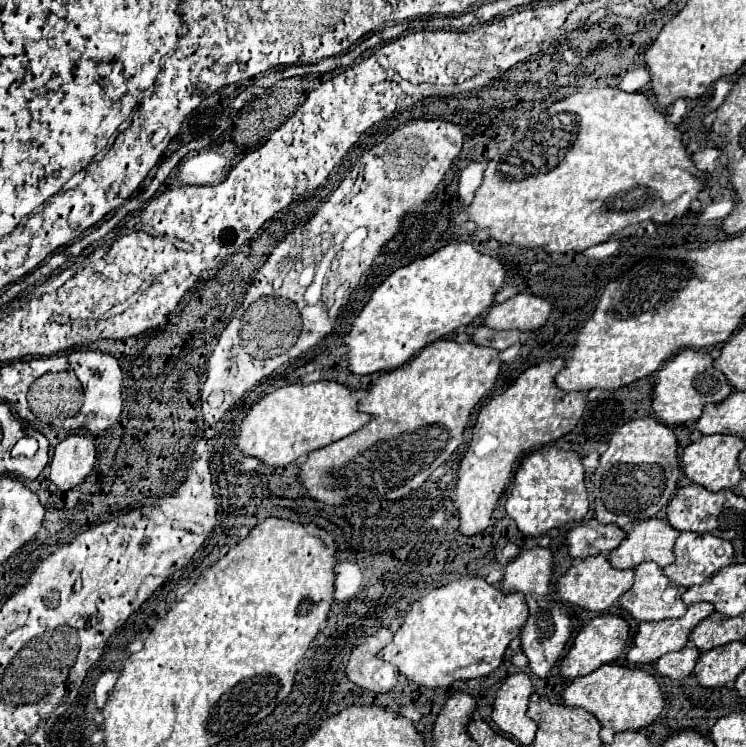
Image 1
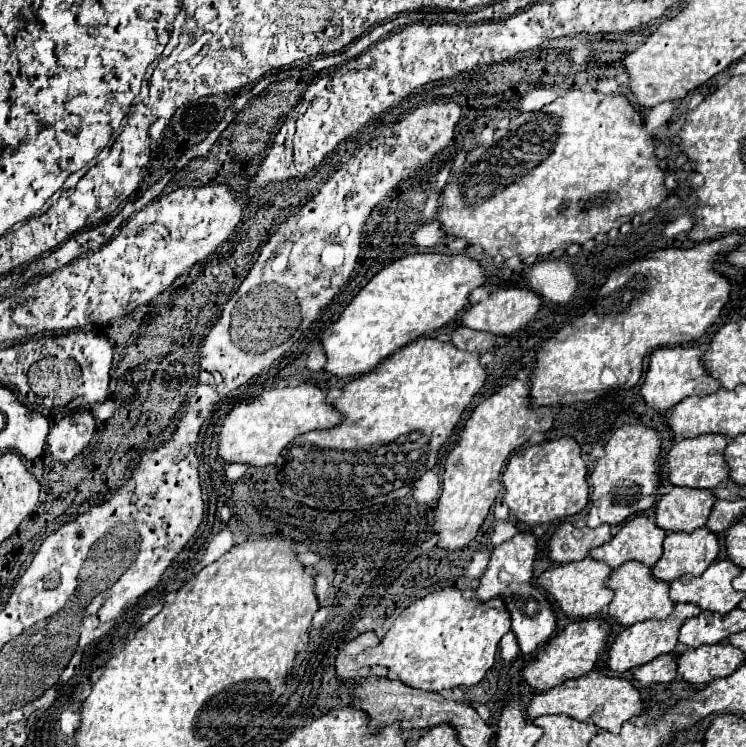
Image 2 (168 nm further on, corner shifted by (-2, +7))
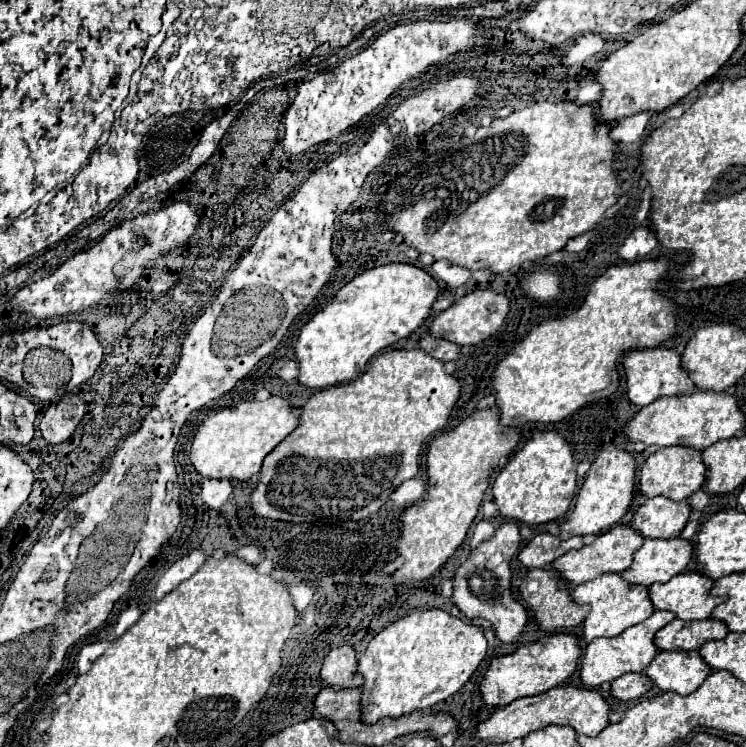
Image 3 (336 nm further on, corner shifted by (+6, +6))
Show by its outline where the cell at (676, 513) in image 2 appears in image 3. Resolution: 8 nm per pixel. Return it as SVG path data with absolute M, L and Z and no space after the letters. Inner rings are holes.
M664 496L648 498L636 514L632 526L646 538L672 538L678 536L690 518L688 502L674 502Z

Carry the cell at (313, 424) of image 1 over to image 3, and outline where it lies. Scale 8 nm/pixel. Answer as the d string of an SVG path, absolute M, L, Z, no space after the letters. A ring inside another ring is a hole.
M270 396L264 402L242 400L232 408L220 408L208 416L194 434L190 460L206 478L250 480L260 472L264 456L298 426L298 420L296 408L280 396Z

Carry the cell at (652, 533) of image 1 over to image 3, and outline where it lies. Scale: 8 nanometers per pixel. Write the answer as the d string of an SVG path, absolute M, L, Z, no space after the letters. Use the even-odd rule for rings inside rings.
M628 524L614 526L612 530L594 538L594 542L586 544L584 548L566 552L562 558L558 558L552 564L552 568L558 570L562 574L562 578L566 578L568 582L578 586L578 584L584 584L588 580L594 580L596 576L606 574L606 572L624 572L632 564L634 552L642 546L642 542L644 542L644 536L638 530L634 530L632 526L628 526Z

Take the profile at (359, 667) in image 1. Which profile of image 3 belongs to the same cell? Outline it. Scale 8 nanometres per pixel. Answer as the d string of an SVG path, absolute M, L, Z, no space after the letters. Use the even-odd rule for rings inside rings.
M350 646L332 648L322 664L322 680L330 686L360 688L360 674L356 674L356 650Z

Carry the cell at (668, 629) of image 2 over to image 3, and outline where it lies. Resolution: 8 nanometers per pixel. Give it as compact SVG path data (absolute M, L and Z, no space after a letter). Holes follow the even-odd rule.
M656 610L648 620L630 626L628 630L624 630L622 634L614 636L614 638L596 638L586 646L586 654L580 662L580 678L588 688L596 688L604 682L612 682L618 676L626 674L626 672L642 672L652 658L660 652L654 644L654 636L660 628L664 628L668 622L672 622L676 616L670 614L668 610Z

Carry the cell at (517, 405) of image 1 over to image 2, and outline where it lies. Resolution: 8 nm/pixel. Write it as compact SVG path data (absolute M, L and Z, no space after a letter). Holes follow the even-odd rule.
M512 381L498 393L482 401L464 429L458 441L446 455L442 495L438 497L432 531L438 535L438 547L446 551L456 551L468 545L480 525L484 523L496 495L500 493L500 475L510 453L524 445L532 433L548 431L552 427L552 407L540 407L532 411L530 405L530 381Z

